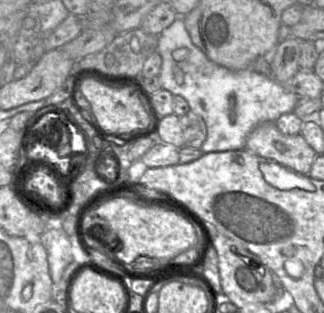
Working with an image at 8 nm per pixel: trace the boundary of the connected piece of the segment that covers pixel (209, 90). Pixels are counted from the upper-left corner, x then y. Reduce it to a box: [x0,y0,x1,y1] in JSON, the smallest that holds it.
[157,17,300,153]

